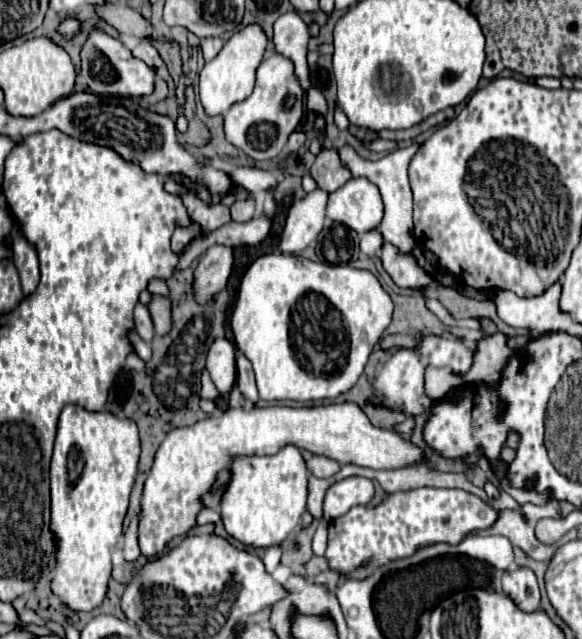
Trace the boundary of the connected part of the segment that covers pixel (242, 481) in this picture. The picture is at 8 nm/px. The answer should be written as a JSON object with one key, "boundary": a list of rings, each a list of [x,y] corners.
{"boundary":[[[283,447],[277,455],[237,457],[231,465],[231,483],[221,499],[225,531],[253,549],[281,547],[301,523],[307,505],[307,467],[299,449]]]}

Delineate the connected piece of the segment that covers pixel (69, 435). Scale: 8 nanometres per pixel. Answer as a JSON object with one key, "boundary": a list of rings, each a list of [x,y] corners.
{"boundary":[[[67,405],[63,409],[49,468],[50,528],[57,541],[57,567],[51,577],[51,591],[71,611],[93,611],[103,603],[107,595],[111,577],[111,551],[123,535],[123,519],[129,509],[129,497],[135,483],[137,465],[139,435],[137,425],[131,419],[117,419],[107,411],[91,413],[79,405]]]}

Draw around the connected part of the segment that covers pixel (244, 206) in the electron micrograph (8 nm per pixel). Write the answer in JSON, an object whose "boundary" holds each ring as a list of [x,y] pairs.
{"boundary":[[[247,197],[247,199],[237,199],[231,205],[231,219],[233,221],[251,221],[255,213],[255,199]]]}

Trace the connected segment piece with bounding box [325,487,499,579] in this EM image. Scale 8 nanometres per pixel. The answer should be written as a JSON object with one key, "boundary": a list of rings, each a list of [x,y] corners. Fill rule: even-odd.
{"boundary":[[[419,487],[411,491],[397,491],[385,495],[375,507],[357,505],[349,509],[343,517],[329,523],[329,545],[325,559],[331,571],[347,579],[365,579],[377,565],[397,561],[401,557],[411,557],[417,549],[449,543],[457,545],[467,535],[489,529],[497,521],[499,511],[463,489],[435,489]]]}

